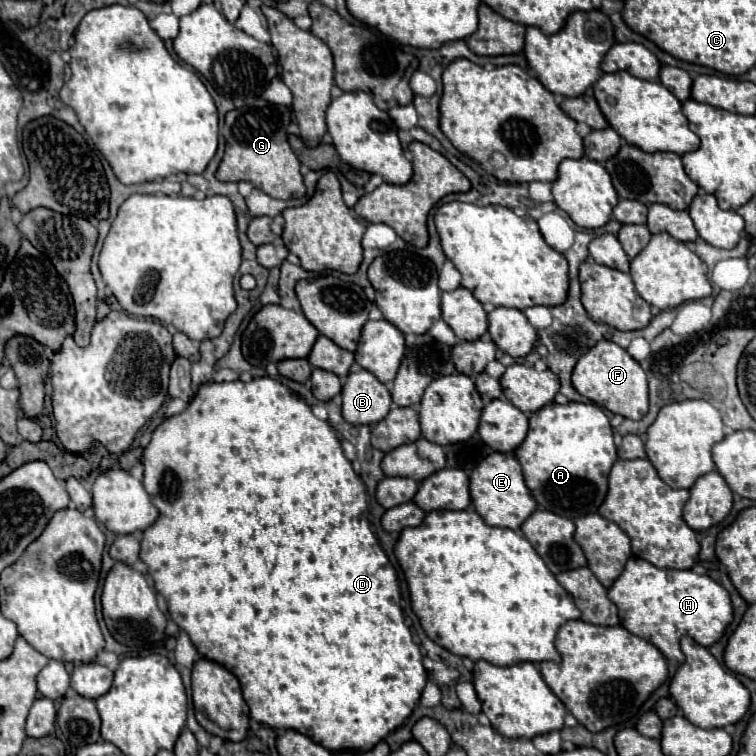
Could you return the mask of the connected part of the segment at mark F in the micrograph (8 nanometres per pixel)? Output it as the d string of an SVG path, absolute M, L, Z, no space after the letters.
M602 340L594 348L590 348L578 360L578 364L574 366L572 384L588 400L596 402L598 406L604 406L606 410L610 410L614 414L624 416L624 418L642 420L642 416L648 412L648 380L646 380L646 372L616 342Z

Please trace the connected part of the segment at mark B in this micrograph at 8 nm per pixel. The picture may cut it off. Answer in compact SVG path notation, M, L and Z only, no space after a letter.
M368 370L350 374L342 386L342 416L350 424L376 424L390 410L388 388Z

